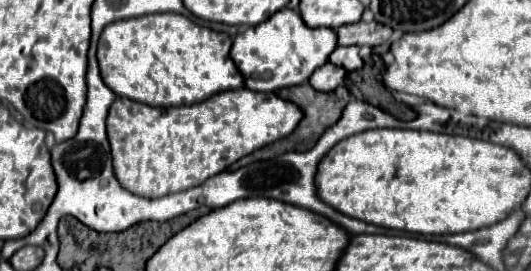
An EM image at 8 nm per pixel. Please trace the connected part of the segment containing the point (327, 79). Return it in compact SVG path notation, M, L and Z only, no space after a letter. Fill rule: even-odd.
M327 63L327 65L323 65L321 69L317 69L317 71L313 73L313 77L309 77L309 83L311 83L313 89L327 93L327 91L337 89L337 87L343 83L345 75L347 75L345 69Z

